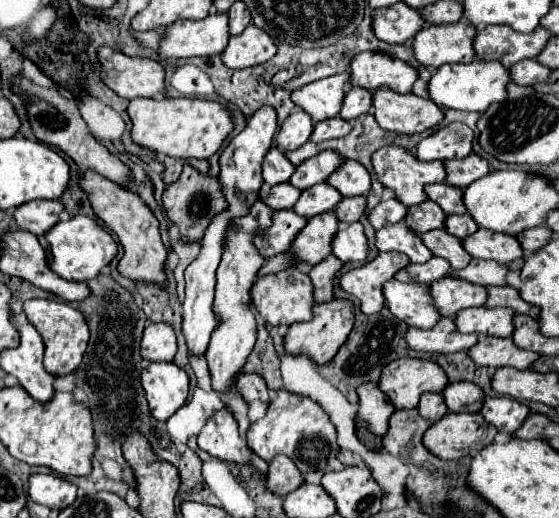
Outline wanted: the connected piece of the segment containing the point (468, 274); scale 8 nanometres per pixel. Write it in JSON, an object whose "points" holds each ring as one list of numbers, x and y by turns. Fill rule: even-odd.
{"points":[[471,260,471,264,463,270,455,270,451,272,451,276,459,276,467,282,473,284,483,284,483,286,505,286,505,276,507,276,507,266,503,264,495,264,495,260]]}

